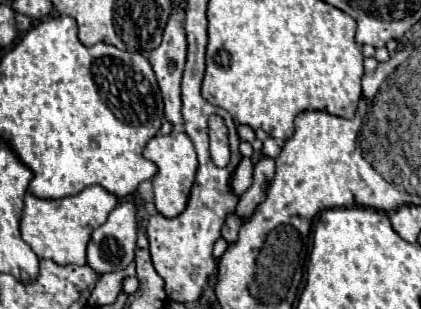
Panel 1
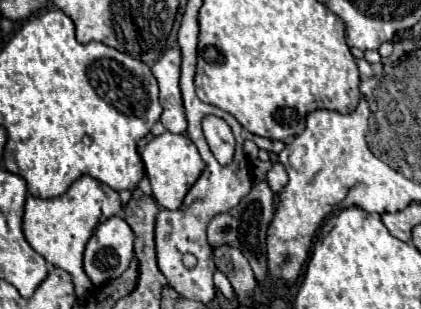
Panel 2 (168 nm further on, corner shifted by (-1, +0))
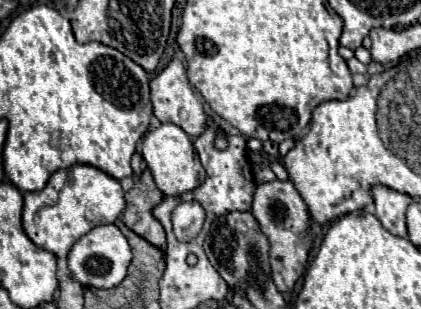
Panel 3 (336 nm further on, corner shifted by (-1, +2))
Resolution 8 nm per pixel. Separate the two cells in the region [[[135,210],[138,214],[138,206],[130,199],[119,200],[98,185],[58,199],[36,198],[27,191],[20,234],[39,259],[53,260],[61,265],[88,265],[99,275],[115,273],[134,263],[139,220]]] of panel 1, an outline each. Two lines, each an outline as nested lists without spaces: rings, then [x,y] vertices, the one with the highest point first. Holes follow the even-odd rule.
[[[88,186],[79,194],[58,199],[41,199],[29,191],[24,196],[20,219],[20,234],[39,259],[53,260],[57,264],[86,265],[86,249],[95,229],[102,226],[117,203],[118,197],[103,186]]]
[[[130,199],[119,200],[106,222],[93,232],[86,249],[86,265],[96,274],[115,273],[134,263],[139,220],[139,216],[135,217],[135,210],[138,214],[138,206]]]

